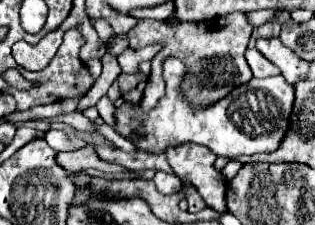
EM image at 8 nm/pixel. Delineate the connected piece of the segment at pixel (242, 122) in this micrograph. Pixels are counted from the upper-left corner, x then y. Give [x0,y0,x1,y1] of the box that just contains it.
[116,57,294,159]

